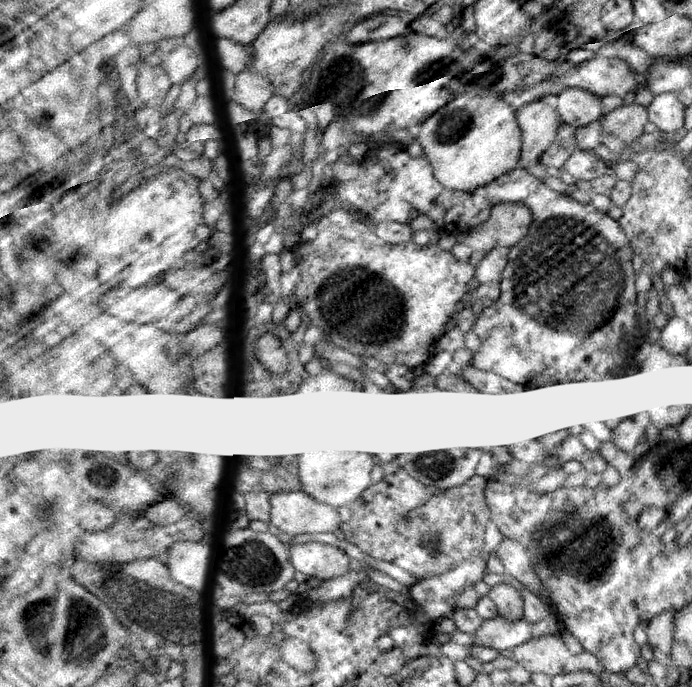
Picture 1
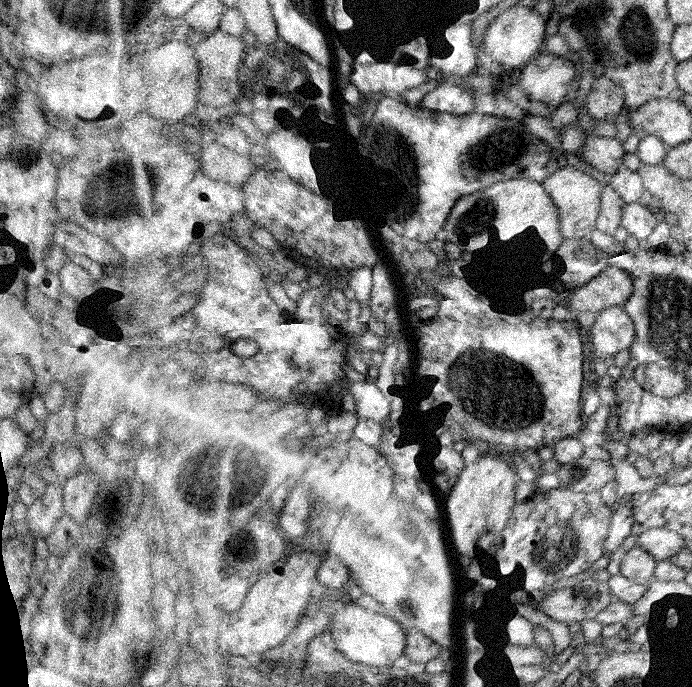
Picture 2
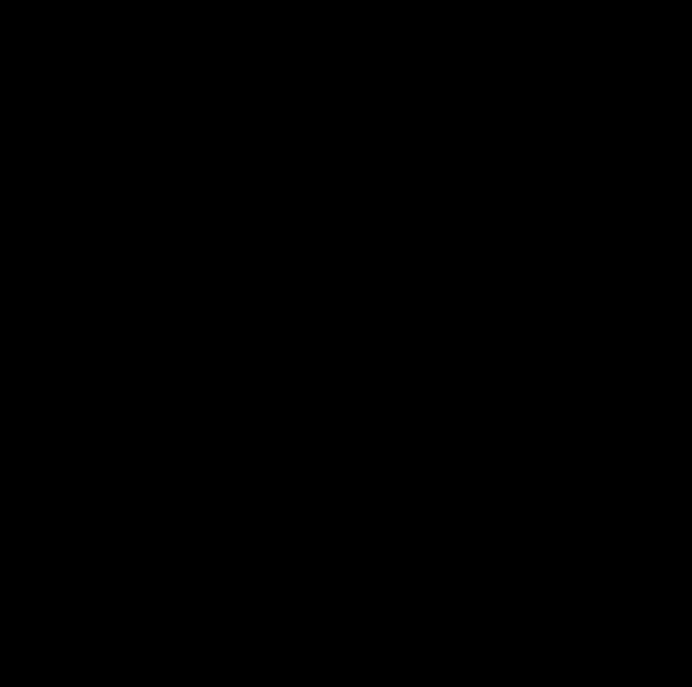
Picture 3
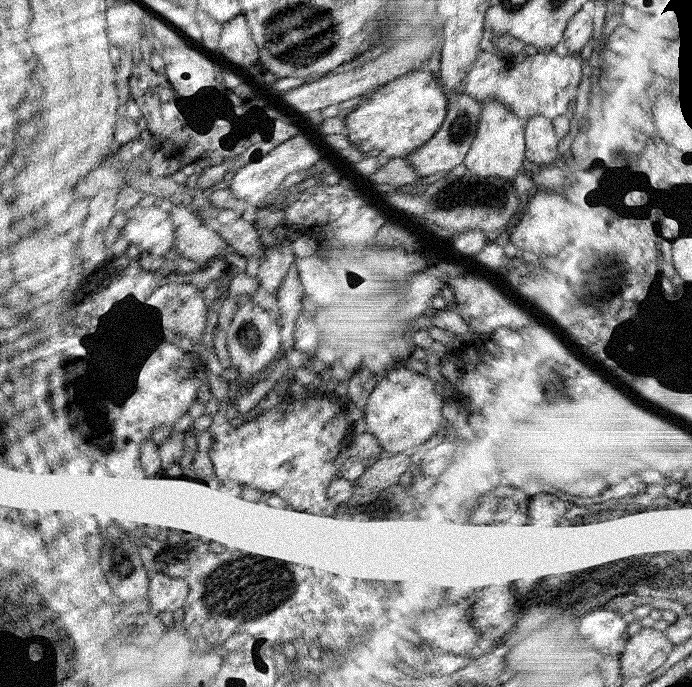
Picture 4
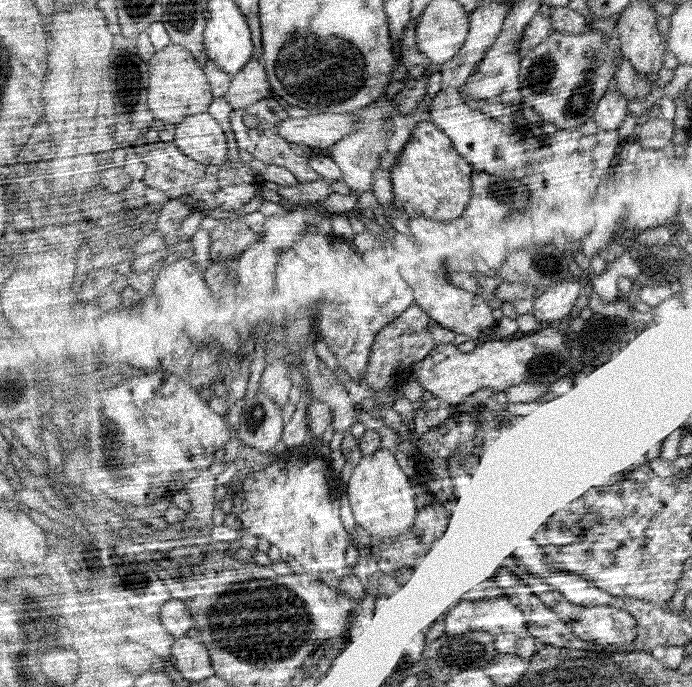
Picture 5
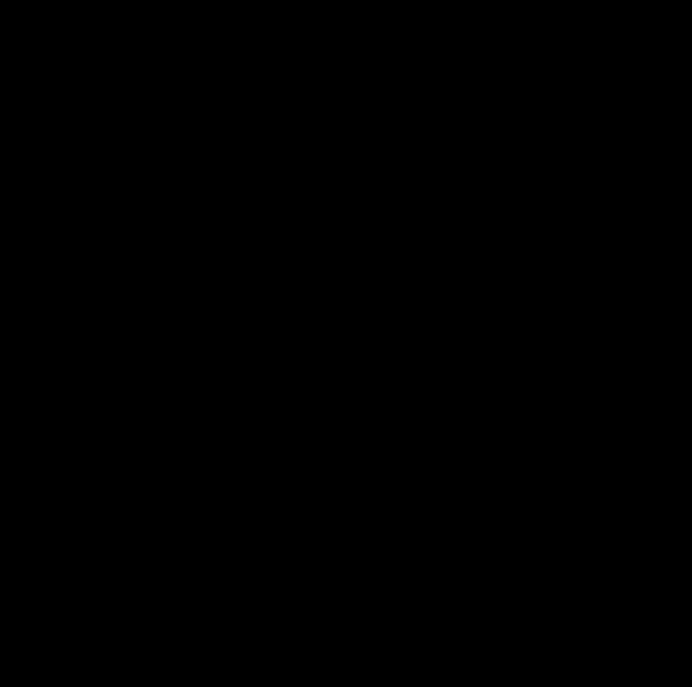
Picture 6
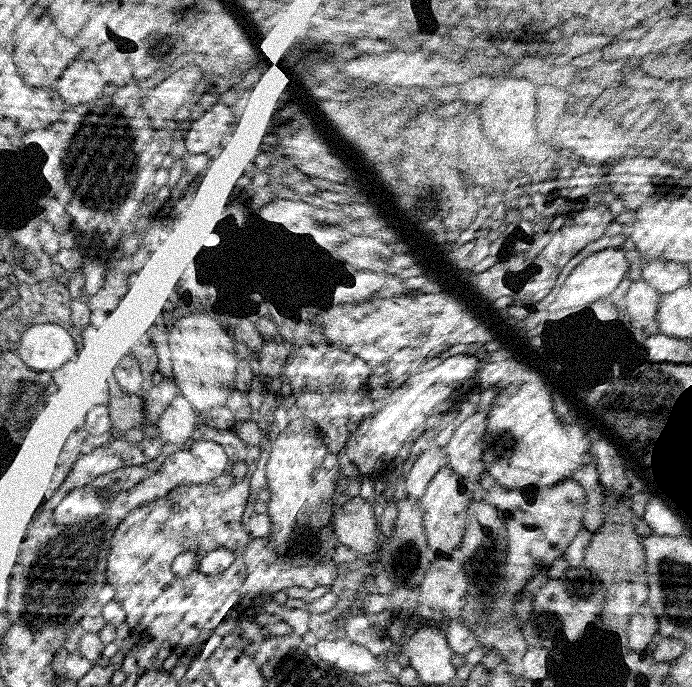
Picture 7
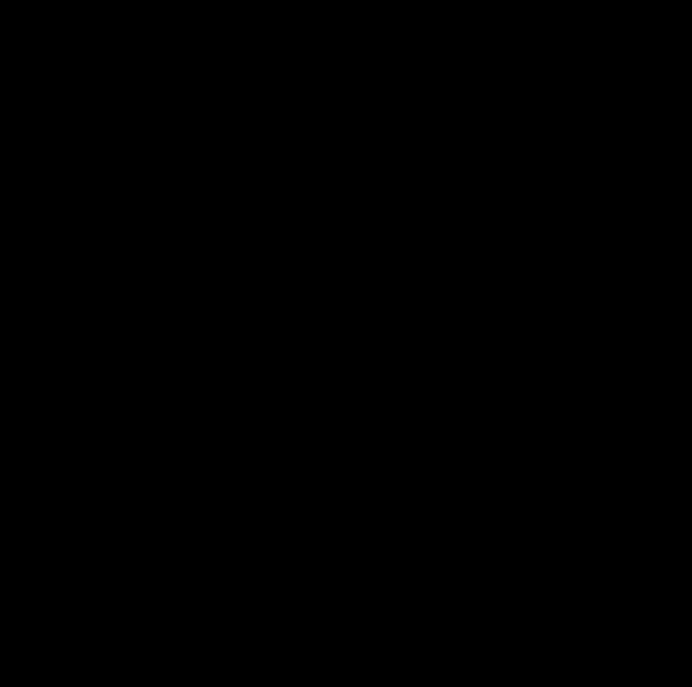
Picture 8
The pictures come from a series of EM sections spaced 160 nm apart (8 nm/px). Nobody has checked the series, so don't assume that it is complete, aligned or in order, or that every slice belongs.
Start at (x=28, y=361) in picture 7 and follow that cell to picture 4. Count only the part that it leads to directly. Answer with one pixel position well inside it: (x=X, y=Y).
(x=447, y=628)

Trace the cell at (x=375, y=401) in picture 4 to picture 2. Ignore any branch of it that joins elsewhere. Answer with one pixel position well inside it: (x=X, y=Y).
(x=480, y=508)

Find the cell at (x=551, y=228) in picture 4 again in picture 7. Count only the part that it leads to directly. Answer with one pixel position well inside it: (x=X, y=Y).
(x=355, y=524)

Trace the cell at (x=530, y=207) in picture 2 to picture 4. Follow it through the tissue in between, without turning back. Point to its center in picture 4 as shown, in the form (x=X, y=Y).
(x=500, y=144)

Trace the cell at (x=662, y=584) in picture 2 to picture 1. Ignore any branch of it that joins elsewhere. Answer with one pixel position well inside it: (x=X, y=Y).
(x=504, y=635)

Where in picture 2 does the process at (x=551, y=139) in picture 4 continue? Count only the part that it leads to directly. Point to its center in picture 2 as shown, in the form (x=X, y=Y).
(x=579, y=200)

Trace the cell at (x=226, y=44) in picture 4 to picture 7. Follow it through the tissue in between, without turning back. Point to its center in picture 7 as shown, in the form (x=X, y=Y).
(x=641, y=303)

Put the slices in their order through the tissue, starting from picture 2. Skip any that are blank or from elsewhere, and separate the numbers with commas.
2, 1, 7, 5, 4

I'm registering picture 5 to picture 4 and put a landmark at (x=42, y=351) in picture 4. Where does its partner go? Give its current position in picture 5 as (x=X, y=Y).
(x=79, y=396)

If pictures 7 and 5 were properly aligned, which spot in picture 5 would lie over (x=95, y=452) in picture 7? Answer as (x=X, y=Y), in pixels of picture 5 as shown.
(x=554, y=639)

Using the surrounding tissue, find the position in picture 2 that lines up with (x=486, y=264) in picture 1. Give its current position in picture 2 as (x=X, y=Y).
(x=601, y=325)

